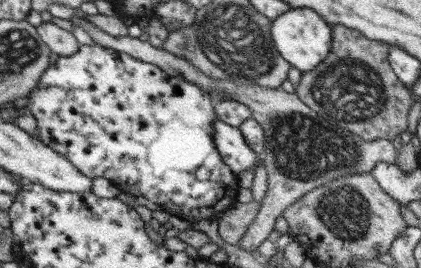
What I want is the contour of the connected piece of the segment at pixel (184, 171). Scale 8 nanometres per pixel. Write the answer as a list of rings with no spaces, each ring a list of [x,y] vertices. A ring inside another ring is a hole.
[[[97,44],[80,45],[73,56],[52,62],[28,94],[28,110],[37,120],[38,140],[45,146],[64,156],[87,178],[107,178],[127,194],[144,196],[190,223],[221,218],[234,205],[241,187],[213,141],[214,120],[219,119],[214,102],[209,92],[168,75],[156,64]],[[203,166],[209,170],[209,180],[197,178],[197,170]]]

